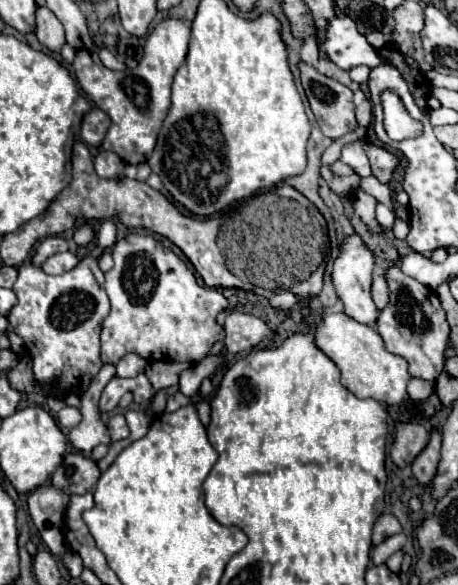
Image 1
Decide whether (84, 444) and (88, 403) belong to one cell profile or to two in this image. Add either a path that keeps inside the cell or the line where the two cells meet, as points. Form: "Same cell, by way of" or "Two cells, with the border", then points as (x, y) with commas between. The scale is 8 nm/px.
Same cell, by way of (93, 424)

